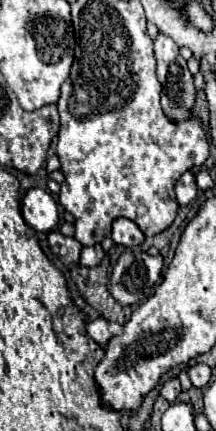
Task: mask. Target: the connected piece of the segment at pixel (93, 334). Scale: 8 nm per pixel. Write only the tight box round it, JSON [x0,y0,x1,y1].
[86,318,112,346]

